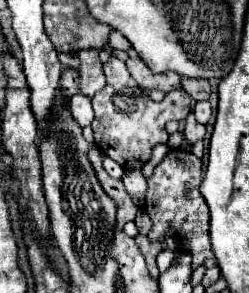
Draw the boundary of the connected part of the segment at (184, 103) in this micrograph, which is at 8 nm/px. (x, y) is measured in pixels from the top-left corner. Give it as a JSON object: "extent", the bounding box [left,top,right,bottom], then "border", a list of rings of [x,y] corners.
{"extent":[91,58,191,170],"border":[[[109,58],[103,64],[107,84],[99,94],[93,96],[95,120],[91,124],[95,132],[95,144],[103,154],[113,158],[125,170],[139,170],[145,162],[151,160],[151,152],[157,144],[167,144],[165,124],[169,120],[185,120],[191,112],[191,98],[183,90],[171,90],[165,94],[161,102],[153,102],[147,98],[133,76],[129,74],[125,62],[117,58]]]}

